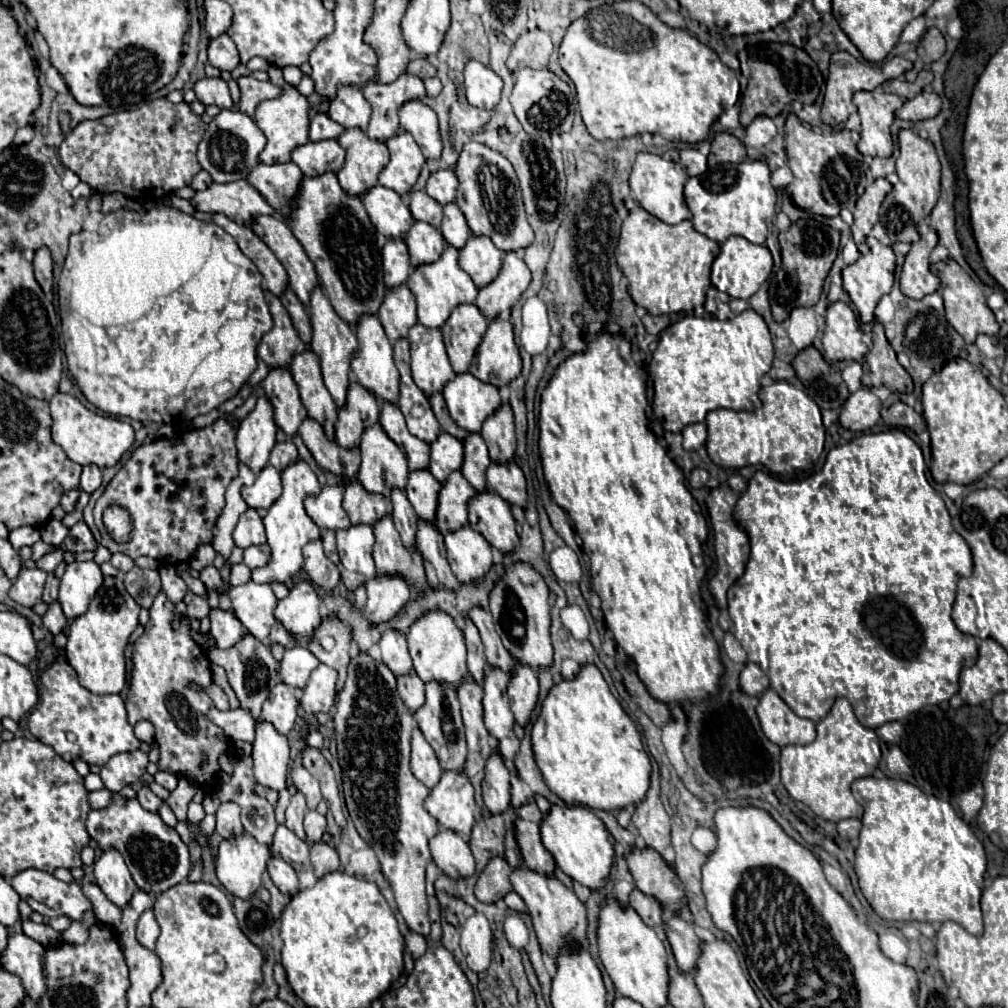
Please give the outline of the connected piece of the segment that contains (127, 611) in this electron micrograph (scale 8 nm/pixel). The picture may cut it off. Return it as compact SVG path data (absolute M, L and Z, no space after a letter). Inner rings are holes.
M104 576L104 584L100 586L94 600L90 602L88 612L78 616L70 624L68 644L66 644L66 660L76 670L82 686L86 686L90 692L94 692L94 694L120 694L126 688L126 656L124 656L124 650L128 646L130 634L138 626L138 612L140 612L140 606L126 592L126 588L122 584L122 576L118 576L118 578Z

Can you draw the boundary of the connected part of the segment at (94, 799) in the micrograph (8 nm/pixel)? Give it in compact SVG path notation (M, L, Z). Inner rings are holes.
M106 788L96 790L96 792L90 792L90 806L92 806L94 810L106 808L106 806L110 804L110 796L112 796L112 792L106 790Z

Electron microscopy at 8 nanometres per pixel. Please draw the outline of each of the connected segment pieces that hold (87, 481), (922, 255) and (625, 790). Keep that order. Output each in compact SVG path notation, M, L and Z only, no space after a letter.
M86 466L84 470L82 470L82 480L80 480L80 490L84 490L84 492L88 492L88 494L92 494L98 486L100 486L100 482L102 482L102 472L100 472L100 468L98 466Z
M926 222L918 224L920 240L912 244L912 250L906 254L902 274L900 274L900 288L902 294L914 300L922 300L926 294L938 290L940 280L930 272L930 252L938 244L938 234Z
M588 662L580 666L574 678L562 678L554 684L540 704L540 714L532 724L532 750L536 764L552 792L556 792L568 804L584 804L598 810L618 810L630 804L642 802L650 784L650 758L644 752L640 734L628 714L622 710L620 702L610 692L602 672L596 664Z

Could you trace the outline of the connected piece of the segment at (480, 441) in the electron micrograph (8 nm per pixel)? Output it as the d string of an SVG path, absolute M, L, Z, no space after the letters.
M470 434L464 440L464 462L460 472L478 490L486 490L486 468L490 466L490 456L482 434Z

